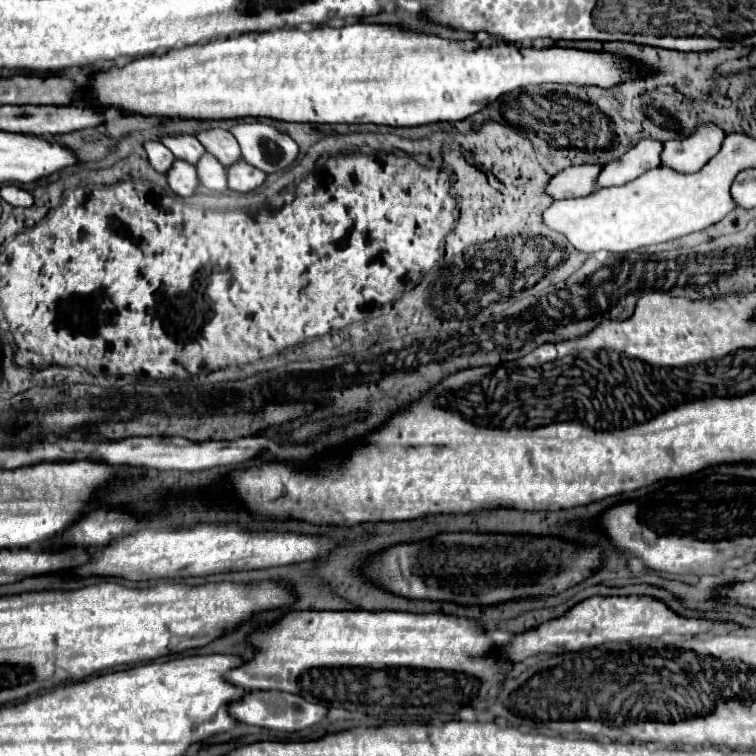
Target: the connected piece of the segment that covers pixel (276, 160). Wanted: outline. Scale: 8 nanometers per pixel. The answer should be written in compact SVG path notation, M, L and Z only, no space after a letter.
M240 123L228 131L238 141L242 159L264 173L280 173L298 157L298 145L266 123Z

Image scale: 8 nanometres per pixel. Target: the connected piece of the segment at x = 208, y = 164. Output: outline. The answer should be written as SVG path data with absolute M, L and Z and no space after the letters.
M206 153L200 163L196 163L196 175L200 175L200 183L212 191L222 193L228 189L224 165L220 165L210 153Z

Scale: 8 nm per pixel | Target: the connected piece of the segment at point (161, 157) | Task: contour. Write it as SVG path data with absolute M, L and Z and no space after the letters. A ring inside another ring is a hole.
M146 141L144 143L144 149L146 149L146 155L148 155L148 161L150 165L158 171L158 173L166 173L172 163L176 161L176 157L172 155L172 151L168 151L162 143L158 141Z

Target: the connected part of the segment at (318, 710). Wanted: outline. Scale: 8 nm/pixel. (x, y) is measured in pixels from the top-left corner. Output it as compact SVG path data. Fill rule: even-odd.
M250 691L248 695L244 695L244 699L240 699L240 703L232 703L232 715L236 715L238 723L292 733L320 723L326 717L326 707L308 703L300 695L292 695L286 691Z

